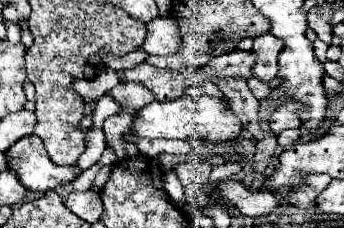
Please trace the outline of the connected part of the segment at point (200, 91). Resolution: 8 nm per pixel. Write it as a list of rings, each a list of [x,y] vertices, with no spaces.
[[[210,81],[208,83],[202,83],[198,87],[188,87],[186,93],[188,95],[196,95],[196,97],[200,97],[200,95],[212,95],[212,97],[218,97],[218,99],[226,99],[224,93],[218,89],[218,85],[216,83],[210,83]]]

